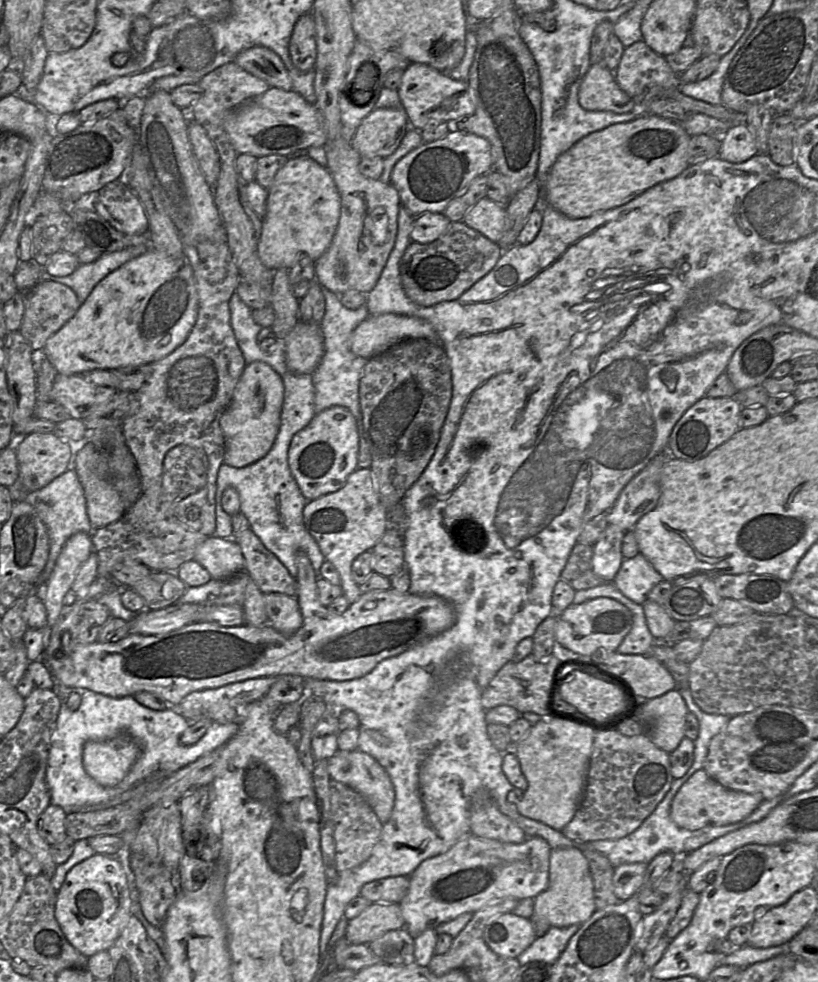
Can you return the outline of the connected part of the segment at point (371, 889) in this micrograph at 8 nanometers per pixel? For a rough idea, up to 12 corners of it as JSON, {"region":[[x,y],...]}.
{"region":[[409,876],[363,885],[360,896],[372,903],[400,903]]}

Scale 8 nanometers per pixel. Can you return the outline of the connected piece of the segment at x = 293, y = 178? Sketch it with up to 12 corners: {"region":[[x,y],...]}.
{"region":[[288,160],[268,188],[257,245],[290,269],[330,246],[341,212],[330,171]]}

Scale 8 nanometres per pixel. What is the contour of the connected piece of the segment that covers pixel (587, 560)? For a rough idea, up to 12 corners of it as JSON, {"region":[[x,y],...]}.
{"region":[[577,542],[560,574],[576,591],[604,583],[592,568],[592,545]]}

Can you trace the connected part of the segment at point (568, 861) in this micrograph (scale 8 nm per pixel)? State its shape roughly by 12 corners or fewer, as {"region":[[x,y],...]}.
{"region":[[551,849],[534,918],[581,926],[596,910],[583,852]]}

